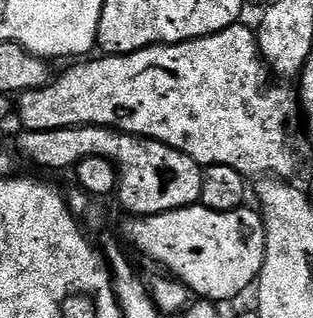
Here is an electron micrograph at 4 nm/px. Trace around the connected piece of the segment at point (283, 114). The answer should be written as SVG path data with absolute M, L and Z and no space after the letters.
M237 24L217 34L173 46L148 46L133 54L100 56L97 62L84 60L69 65L72 67L61 78L53 77L50 84L19 95L19 125L25 130L110 126L123 134L136 134L166 144L190 156L202 168L229 166L248 180L265 176L291 179L296 170L296 154L288 143L288 121L292 118L294 94L268 83L270 74L256 47L253 27L244 25Z

